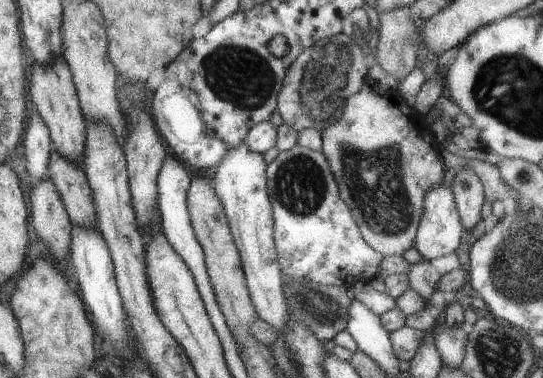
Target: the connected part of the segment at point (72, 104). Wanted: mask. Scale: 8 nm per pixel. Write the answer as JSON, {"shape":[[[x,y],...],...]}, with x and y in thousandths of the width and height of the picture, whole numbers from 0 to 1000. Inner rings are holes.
{"shape":[[[107,148],[96,169],[63,167],[53,222],[53,254],[63,270],[66,296],[92,347],[98,392],[107,397],[122,423],[149,434],[155,429],[155,386],[158,386],[158,317],[151,302],[140,230],[127,169],[116,148]]]}

